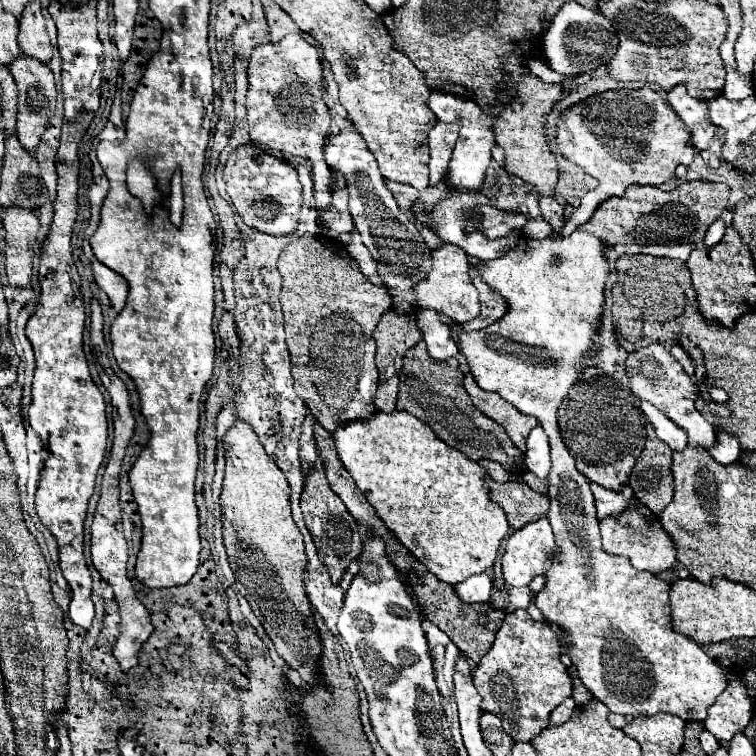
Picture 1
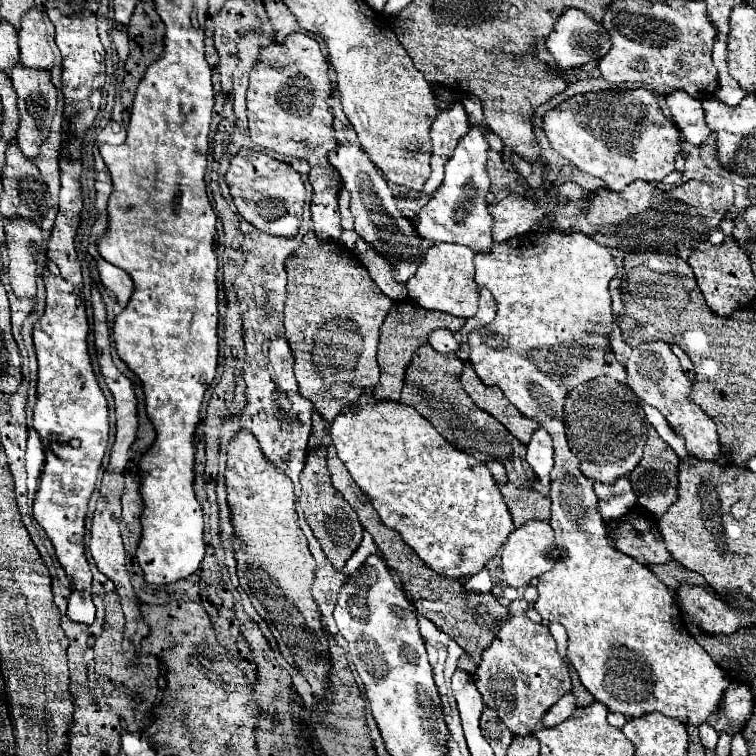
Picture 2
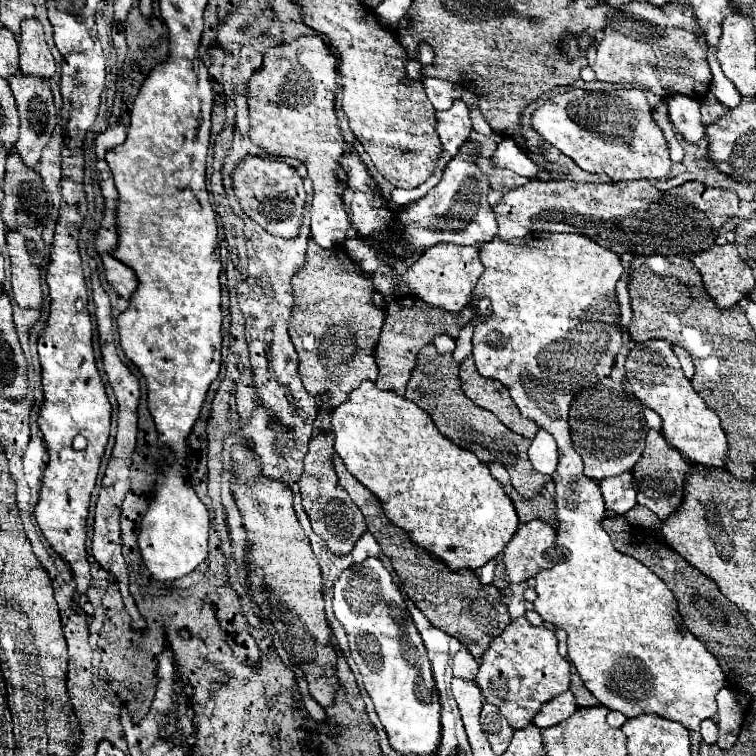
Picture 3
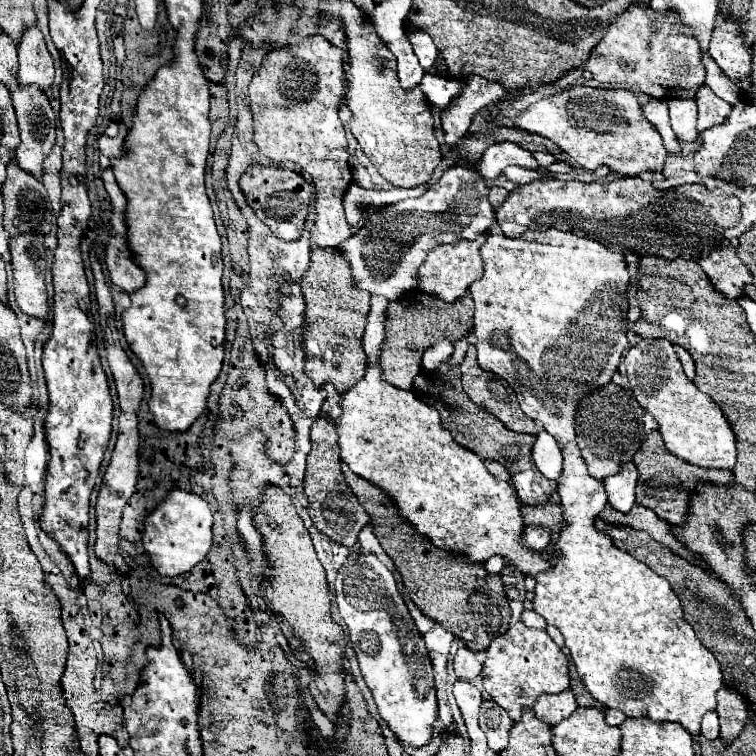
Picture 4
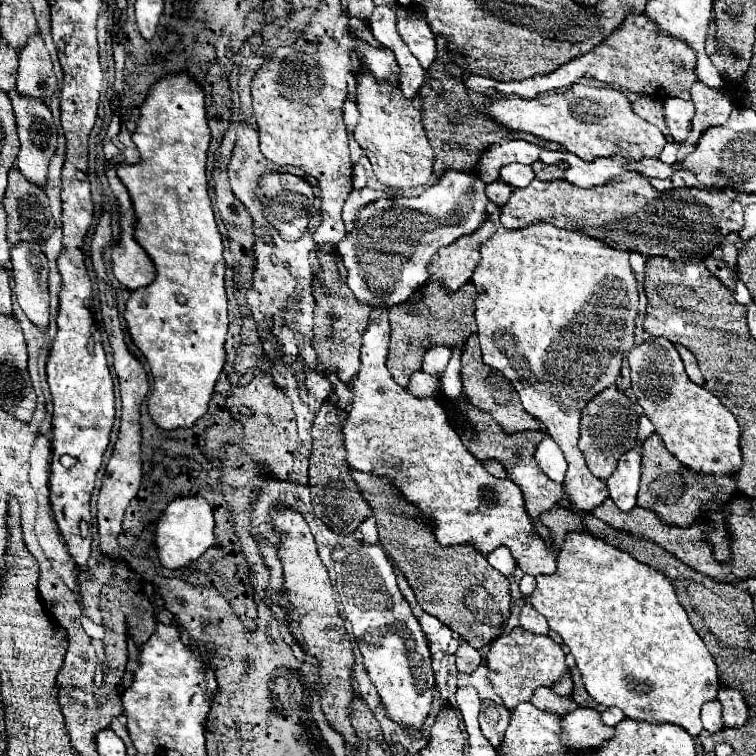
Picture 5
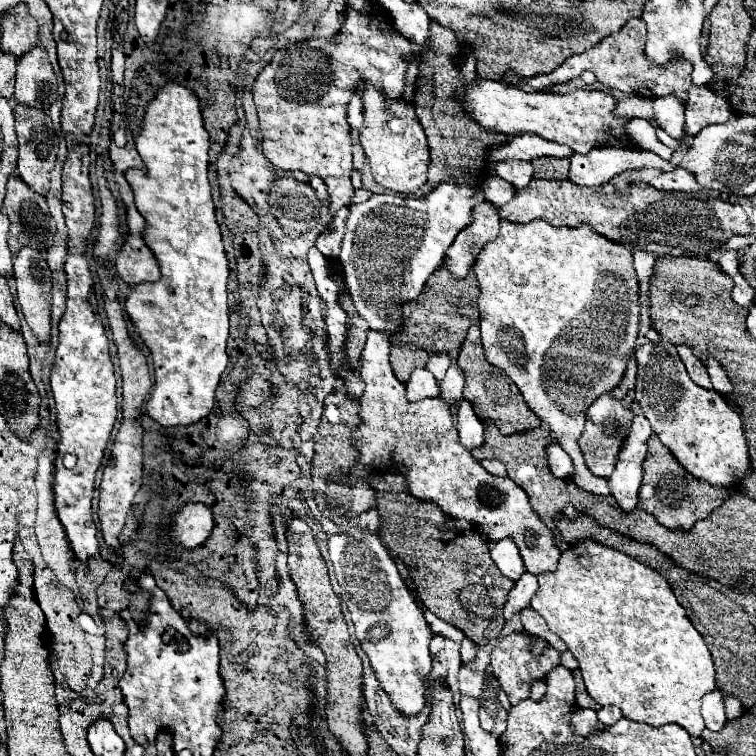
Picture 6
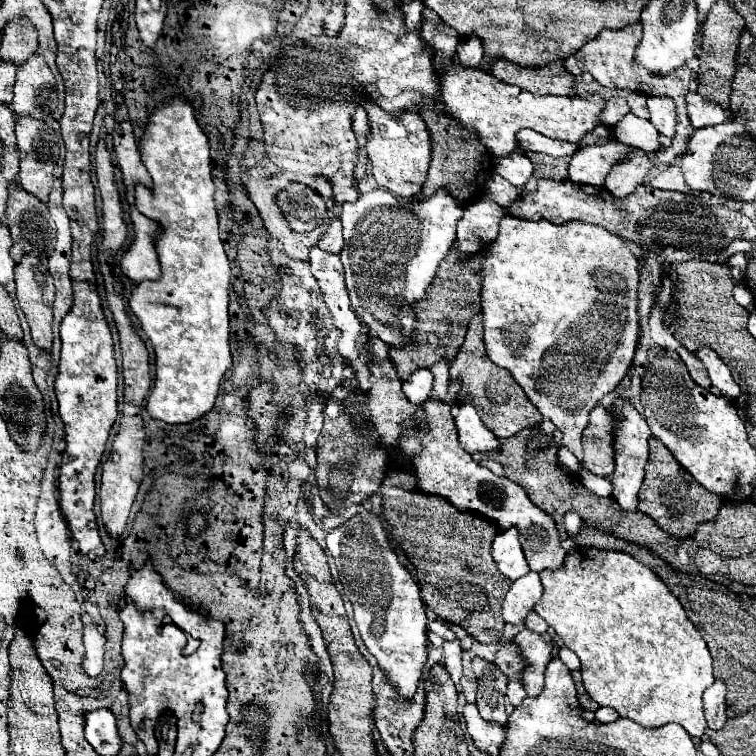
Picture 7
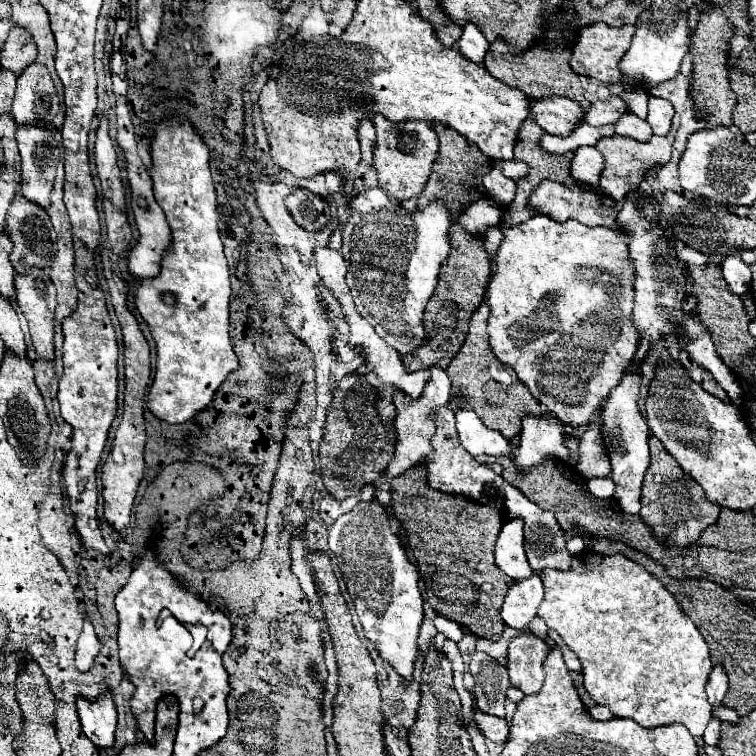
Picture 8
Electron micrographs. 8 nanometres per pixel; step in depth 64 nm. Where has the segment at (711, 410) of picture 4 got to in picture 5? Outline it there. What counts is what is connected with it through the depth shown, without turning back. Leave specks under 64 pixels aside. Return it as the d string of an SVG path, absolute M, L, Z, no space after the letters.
M650 338L628 352L628 364L636 400L656 426L666 448L696 472L736 474L738 466L742 466L738 422L714 394L686 376L674 344L666 338Z

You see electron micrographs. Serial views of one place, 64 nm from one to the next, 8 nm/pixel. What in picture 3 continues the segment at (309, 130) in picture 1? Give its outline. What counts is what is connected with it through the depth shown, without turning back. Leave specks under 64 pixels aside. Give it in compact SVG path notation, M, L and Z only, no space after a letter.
M318 34L300 36L294 42L280 44L268 48L264 52L262 66L252 74L248 82L248 116L250 116L250 140L264 148L272 156L292 156L306 164L308 174L314 184L314 200L312 200L312 238L322 248L332 248L334 244L342 244L346 240L346 230L350 228L350 220L346 216L342 194L346 190L346 172L338 168L338 156L344 154L346 142L338 128L338 118L334 112L334 98L338 86L338 58L330 54L330 48L322 42Z

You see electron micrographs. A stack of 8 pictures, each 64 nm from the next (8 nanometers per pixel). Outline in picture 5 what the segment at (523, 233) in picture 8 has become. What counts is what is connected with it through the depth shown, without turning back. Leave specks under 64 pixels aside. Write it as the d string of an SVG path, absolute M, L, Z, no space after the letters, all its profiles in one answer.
M488 201L486 211L490 219L494 222L494 226L496 226L496 232L494 232L492 238L488 238L482 244L482 248L480 248L482 262L478 266L478 272L474 272L474 276L472 276L472 284L476 288L476 312L474 312L474 316L476 316L476 324L478 324L478 338L480 338L482 362L486 366L498 370L500 374L504 374L512 382L512 386L520 394L522 408L530 416L534 416L536 420L540 420L546 426L546 432L562 448L562 452L566 456L566 462L568 462L568 470L566 470L566 478L564 478L562 486L564 486L566 498L570 502L570 510L574 514L578 514L578 516L588 516L594 508L598 508L608 498L608 492L606 492L604 482L600 478L596 478L592 472L588 472L588 466L584 462L584 456L578 450L580 414L582 414L582 408L584 408L586 400L592 400L598 392L602 392L604 388L608 388L608 386L612 386L616 382L616 376L620 374L622 358L630 352L630 348L634 348L634 320L636 320L636 314L638 314L638 292L636 292L636 278L634 278L632 268L630 268L630 262L628 262L628 256L630 254L628 252L614 250L614 248L602 244L600 240L594 240L594 238L584 236L580 232L554 228L552 224L530 224L530 226L522 228L520 232L510 232L510 230L506 230L506 228L500 226L500 208L496 204Z

